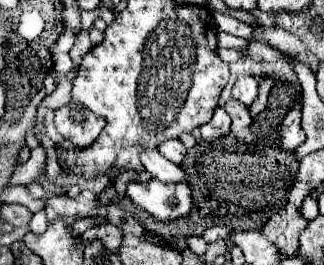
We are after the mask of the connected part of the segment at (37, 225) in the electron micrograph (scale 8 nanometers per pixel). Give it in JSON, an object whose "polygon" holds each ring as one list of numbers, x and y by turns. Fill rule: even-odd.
{"polygon":[[40,209,38,213,34,213,34,217,32,217,32,221,30,221,28,229,30,229,32,233,44,233,44,231,46,231,46,227,48,227,46,211,44,211,44,209]]}

